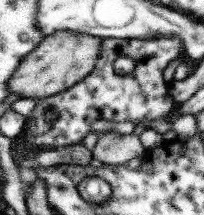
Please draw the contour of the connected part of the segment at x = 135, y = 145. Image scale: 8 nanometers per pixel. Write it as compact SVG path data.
M116 131L99 136L92 152L95 159L109 165L124 165L125 162L146 153L139 136L134 133L120 134Z

